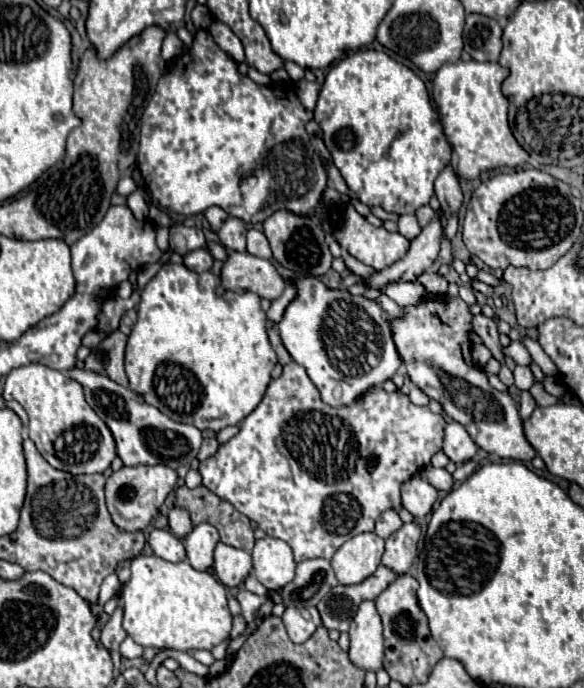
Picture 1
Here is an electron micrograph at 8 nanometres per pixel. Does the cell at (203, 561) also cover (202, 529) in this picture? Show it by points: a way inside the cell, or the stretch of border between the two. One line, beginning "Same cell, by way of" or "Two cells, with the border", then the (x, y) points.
Same cell, by way of (205, 550)

